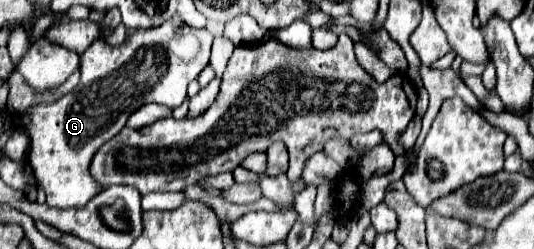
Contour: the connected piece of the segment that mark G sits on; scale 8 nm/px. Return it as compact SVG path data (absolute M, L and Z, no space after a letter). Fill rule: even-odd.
M173 16L165 24L149 30L137 30L129 32L127 40L121 46L111 46L103 38L103 32L95 22L87 20L63 20L61 22L61 46L69 46L71 50L81 54L81 80L73 88L71 94L65 98L59 98L51 104L39 104L33 106L27 116L19 120L19 126L27 128L27 134L31 136L31 148L29 148L29 164L37 176L37 184L41 184L47 192L47 204L55 208L81 208L81 204L87 204L97 192L97 184L93 182L91 174L87 172L87 158L93 158L93 154L99 150L99 146L105 140L111 140L127 122L127 118L143 104L157 102L169 108L177 108L185 96L187 96L187 84L199 76L199 72L209 62L209 50L213 42L213 34L205 28L193 28L181 20L181 16Z

